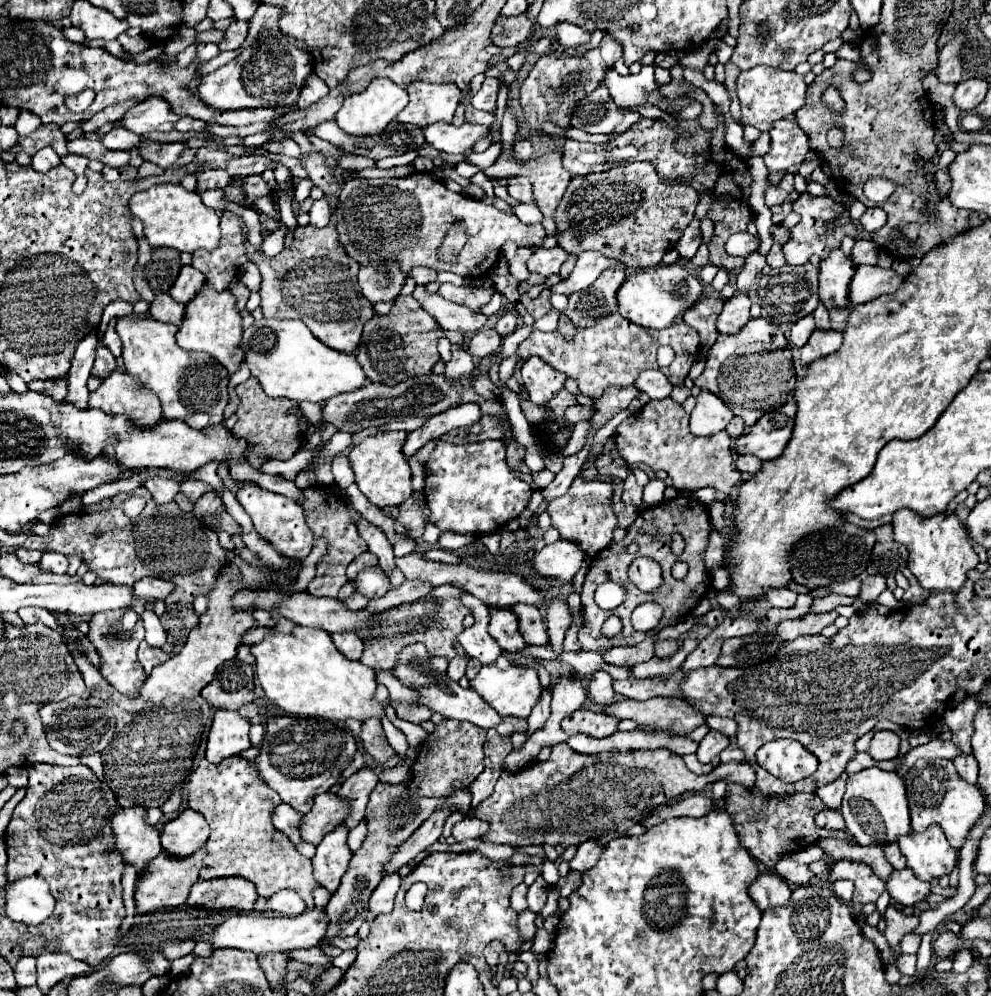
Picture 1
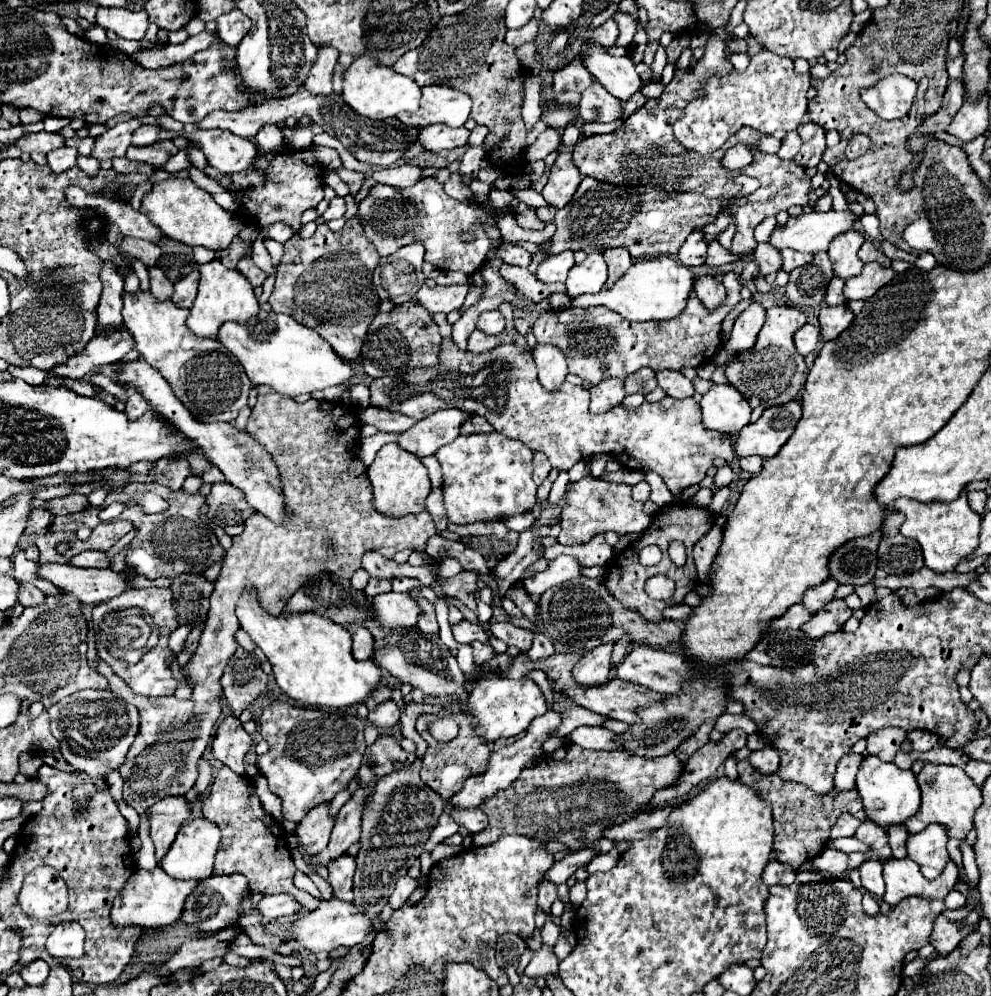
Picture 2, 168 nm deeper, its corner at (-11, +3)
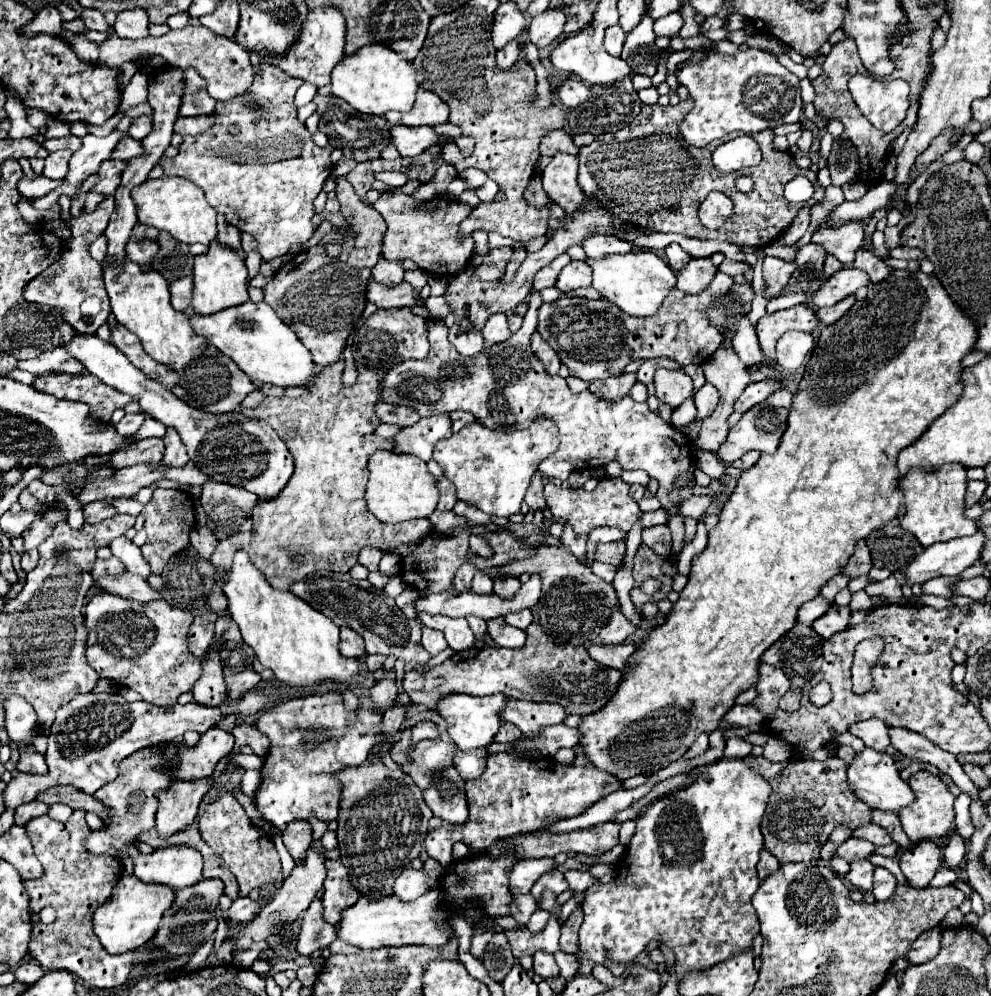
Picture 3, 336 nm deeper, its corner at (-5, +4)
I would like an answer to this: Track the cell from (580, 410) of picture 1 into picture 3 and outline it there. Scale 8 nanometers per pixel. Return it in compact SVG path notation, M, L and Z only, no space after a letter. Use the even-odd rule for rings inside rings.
M620 374L620 376L614 376L614 378L608 378L608 380L596 380L590 384L590 392L594 392L596 396L604 398L604 400L622 400L630 388L636 384L636 374Z

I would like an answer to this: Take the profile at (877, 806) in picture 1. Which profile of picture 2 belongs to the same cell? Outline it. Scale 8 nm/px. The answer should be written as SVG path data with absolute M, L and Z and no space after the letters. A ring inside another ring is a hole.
M868 755L856 775L856 791L862 799L866 821L872 821L884 829L892 825L904 825L910 817L916 815L920 807L920 789L912 771L898 769L894 763L884 763L878 757Z

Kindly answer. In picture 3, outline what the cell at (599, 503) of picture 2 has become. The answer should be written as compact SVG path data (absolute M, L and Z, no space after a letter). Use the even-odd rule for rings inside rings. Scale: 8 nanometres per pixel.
M602 478L592 492L586 492L584 488L580 488L580 490L558 488L556 484L548 482L544 486L544 496L546 496L552 516L566 518L576 534L588 534L590 530L600 528L600 526L616 526L616 528L628 532L642 514L638 504L630 498L628 488L630 486L622 478Z

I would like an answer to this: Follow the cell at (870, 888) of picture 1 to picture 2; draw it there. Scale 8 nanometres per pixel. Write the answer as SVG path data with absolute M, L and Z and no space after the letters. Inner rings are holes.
M868 859L860 865L860 875L862 875L862 885L866 891L870 891L874 897L884 895L884 877L882 877L882 863Z

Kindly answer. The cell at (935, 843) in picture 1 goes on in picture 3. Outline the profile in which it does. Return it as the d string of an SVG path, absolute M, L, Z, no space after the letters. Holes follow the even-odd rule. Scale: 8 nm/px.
M922 840L910 850L902 852L898 862L906 882L912 888L926 888L932 882L936 870L942 866L942 848L938 848L932 840Z

